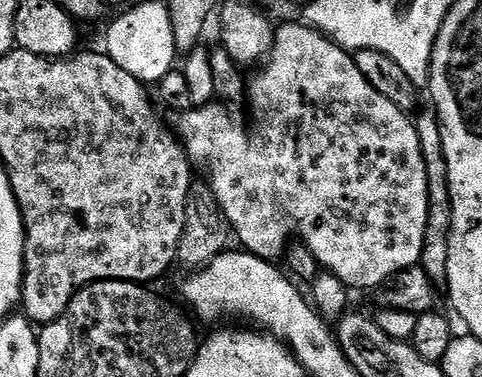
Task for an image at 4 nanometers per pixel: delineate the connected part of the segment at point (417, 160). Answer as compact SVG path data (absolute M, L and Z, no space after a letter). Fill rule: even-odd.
M300 20L289 21L286 25L278 24L275 29L273 47L270 50L267 60L260 66L261 73L257 73L247 85L247 106L253 112L253 122L249 125L249 130L245 130L245 125L241 121L236 121L231 114L228 113L230 110L221 103L210 103L208 105L202 105L200 107L194 107L189 109L187 112L175 112L171 111L167 117L167 123L173 132L177 135L179 141L183 142L185 146L185 154L189 156L190 162L198 170L201 169L206 173L207 184L213 188L213 194L215 199L219 203L219 207L223 211L223 215L229 220L229 228L237 237L241 240L240 248L247 253L254 253L259 259L264 261L276 262L278 258L286 252L287 246L290 244L293 232L297 232L299 236L300 244L308 247L311 251L311 255L315 255L315 259L321 264L322 270L328 271L335 274L339 279L343 279L343 283L349 286L350 290L357 291L357 289L369 289L369 291L377 290L383 282L387 279L391 279L396 273L402 273L405 269L409 269L416 266L421 260L421 252L423 251L423 231L427 231L427 211L429 210L429 192L427 191L427 167L423 163L423 151L419 147L419 135L417 134L417 127L414 118L410 116L408 112L399 107L395 107L395 103L391 103L391 99L386 99L384 95L381 95L379 91L375 91L375 87L371 87L371 83L367 83L367 75L363 75L363 71L359 71L357 66L356 56L350 50L344 49L342 45L336 45L330 37L320 33L318 29L313 28L308 23L302 23Z

